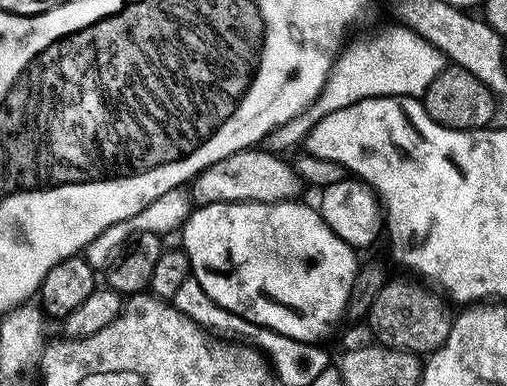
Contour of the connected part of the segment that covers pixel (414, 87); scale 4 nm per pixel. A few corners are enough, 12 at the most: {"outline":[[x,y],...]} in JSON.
{"outline":[[406,26],[340,51],[319,94],[259,143],[304,143],[368,98],[424,95],[447,59]]}

